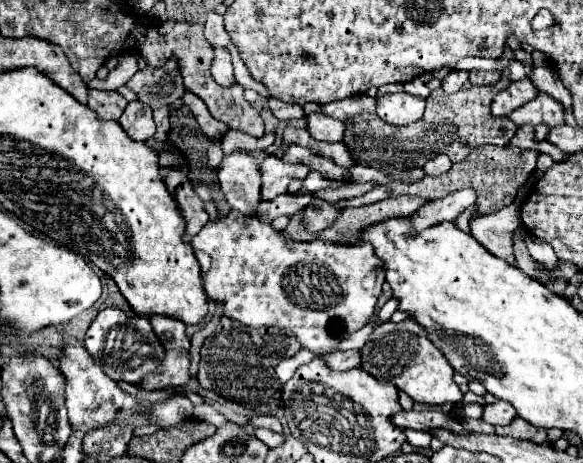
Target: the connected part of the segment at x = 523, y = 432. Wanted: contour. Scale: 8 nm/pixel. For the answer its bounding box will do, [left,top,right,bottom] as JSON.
[496,417,564,443]

